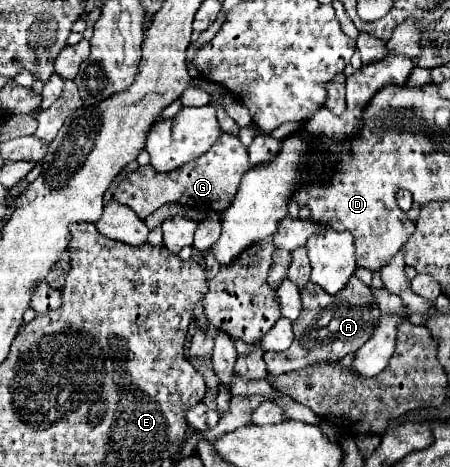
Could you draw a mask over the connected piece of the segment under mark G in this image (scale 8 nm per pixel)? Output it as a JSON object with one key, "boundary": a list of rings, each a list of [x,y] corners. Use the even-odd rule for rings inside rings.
{"boundary":[[[222,132],[216,144],[212,144],[208,152],[204,152],[200,158],[176,170],[158,174],[150,164],[136,168],[120,182],[112,200],[130,206],[142,220],[164,204],[182,204],[188,208],[196,208],[200,212],[208,212],[210,208],[214,208],[214,212],[222,212],[224,208],[230,206],[238,190],[240,178],[248,168],[250,168],[250,160],[246,146],[240,142],[238,136]]]}

